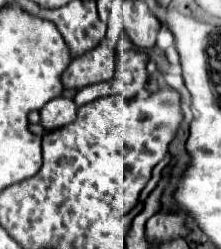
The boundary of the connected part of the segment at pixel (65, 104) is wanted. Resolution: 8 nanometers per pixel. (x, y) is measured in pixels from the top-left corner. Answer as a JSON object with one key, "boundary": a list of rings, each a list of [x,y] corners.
{"boundary":[[[56,97],[50,103],[46,103],[40,109],[40,125],[44,127],[44,131],[52,131],[58,127],[64,127],[68,123],[74,121],[78,107],[72,99],[68,97]]]}

